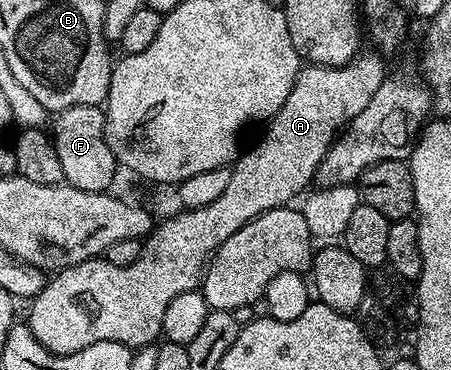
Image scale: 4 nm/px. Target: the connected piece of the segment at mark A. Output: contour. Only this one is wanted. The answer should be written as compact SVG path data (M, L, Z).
M359 54L350 63L337 68L311 63L301 67L286 102L282 102L275 116L267 121L264 137L231 165L232 177L222 198L210 202L210 206L184 208L173 220L164 220L161 224L159 221L143 241L138 262L130 262L130 266L114 266L106 259L93 258L59 269L53 275L56 277L53 280L51 277L39 294L31 297L26 323L34 338L54 354L74 354L78 350L86 350L86 346L94 346L94 342L107 340L122 342L133 350L151 345L156 340L155 336L162 333L166 306L170 306L170 301L178 298L178 294L195 292L201 287L206 265L220 244L226 242L230 234L238 234L246 222L258 218L266 210L291 205L292 199L309 187L308 182L313 181L322 158L326 158L337 136L365 108L370 98L374 98L374 90L378 90L386 79L384 64L380 61L383 59L379 55L371 55Z

